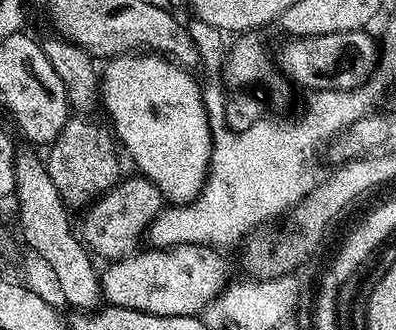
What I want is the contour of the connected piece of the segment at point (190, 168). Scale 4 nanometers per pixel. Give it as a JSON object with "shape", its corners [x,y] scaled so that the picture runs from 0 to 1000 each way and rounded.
{"shape":[[[386,161],[298,167],[253,215],[253,312],[260,327],[268,321],[278,345],[275,370],[295,424],[316,467],[321,458],[331,488],[359,515],[351,518],[356,539],[391,555],[412,606],[429,612],[432,603],[439,621],[487,615],[490,600],[510,582],[520,530],[530,518],[530,473],[540,464],[525,342],[510,303],[510,264],[480,227],[487,224],[472,206],[449,200],[417,167]]]}

